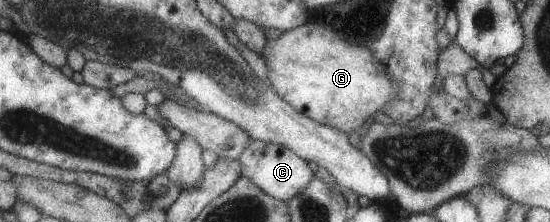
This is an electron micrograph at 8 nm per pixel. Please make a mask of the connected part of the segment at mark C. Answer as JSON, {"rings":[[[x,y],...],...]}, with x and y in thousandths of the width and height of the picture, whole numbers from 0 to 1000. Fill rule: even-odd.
{"rings":[[[462,631],[458,649],[442,685],[442,779],[460,824],[467,824],[482,869],[496,878],[500,896],[529,905],[540,878],[547,878],[562,824],[569,815],[575,779],[564,761],[562,725],[547,716],[538,680],[518,662],[509,644],[485,644],[478,631]]]}

